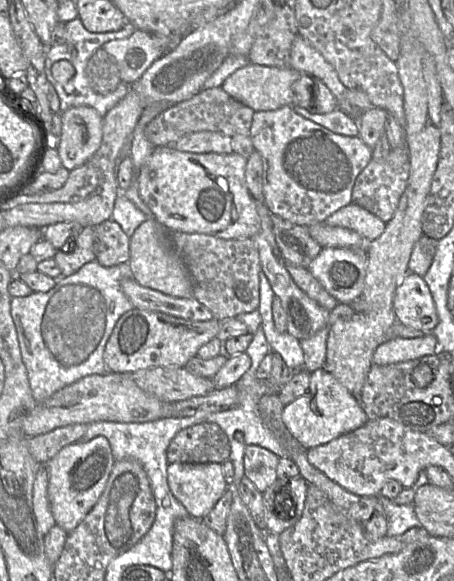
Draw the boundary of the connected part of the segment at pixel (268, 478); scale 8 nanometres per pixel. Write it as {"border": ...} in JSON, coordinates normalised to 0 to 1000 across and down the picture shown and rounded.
{"border":[[[568,766],[544,768],[537,780],[540,819],[575,847],[584,847],[610,823],[615,787]]]}

